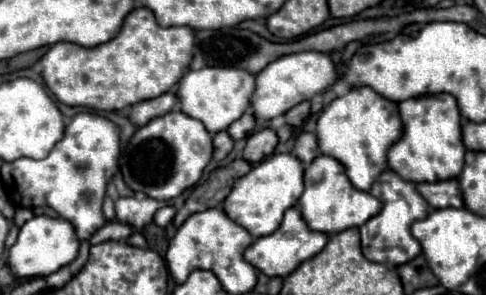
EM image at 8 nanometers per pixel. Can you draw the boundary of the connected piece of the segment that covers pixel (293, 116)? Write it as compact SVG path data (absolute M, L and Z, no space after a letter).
M302 101L302 103L298 103L296 107L292 107L292 109L284 115L284 119L286 119L286 125L298 129L308 115L310 115L310 103L308 103L308 101Z

